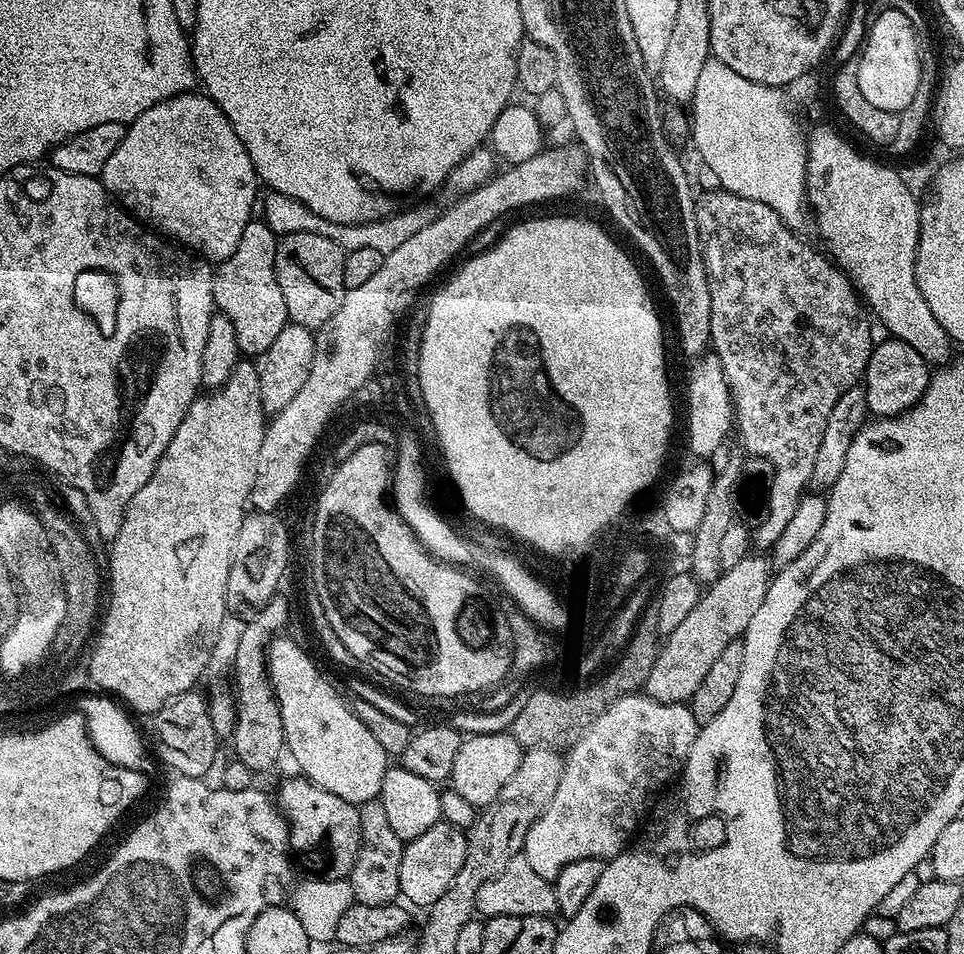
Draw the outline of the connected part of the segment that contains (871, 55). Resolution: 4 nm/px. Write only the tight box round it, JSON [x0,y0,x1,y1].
[858,8,920,114]

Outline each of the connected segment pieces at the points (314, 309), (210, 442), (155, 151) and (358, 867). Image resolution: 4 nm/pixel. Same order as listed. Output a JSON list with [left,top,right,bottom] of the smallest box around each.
[[274,232,346,330],[92,362,266,714],[99,90,258,262],[347,799,405,906]]

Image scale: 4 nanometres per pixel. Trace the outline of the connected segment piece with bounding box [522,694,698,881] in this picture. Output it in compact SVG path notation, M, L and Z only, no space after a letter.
M633 694L630 696L620 696L611 706L597 718L586 730L586 734L582 734L582 738L577 744L567 749L566 759L564 761L564 769L562 770L562 778L558 782L558 790L554 790L554 798L550 798L550 806L546 806L546 810L538 818L538 822L534 822L534 826L530 826L530 834L526 834L526 842L524 843L523 855L526 862L530 862L530 866L535 872L553 881L558 878L558 874L562 874L562 869L570 866L570 862L582 862L582 858L598 858L602 861L609 861L613 856L620 855L629 847L628 839L632 836L632 831L640 824L640 815L648 808L648 799L651 798L652 792L656 792L672 775L679 773L683 769L684 764L688 761L690 754L690 746L694 746L696 741L696 733L698 725L691 707L687 703L667 704L666 702L658 702L654 698L650 698L647 694Z

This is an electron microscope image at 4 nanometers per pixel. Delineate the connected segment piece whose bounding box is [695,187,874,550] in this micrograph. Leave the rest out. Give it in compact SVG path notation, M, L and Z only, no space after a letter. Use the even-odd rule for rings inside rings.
M719 187L695 197L695 212L710 290L710 348L722 362L732 392L734 428L740 431L747 455L762 458L772 467L772 481L766 489L768 505L762 509L768 522L758 522L754 528L755 547L770 550L812 483L818 446L834 402L861 383L874 347L872 328L852 281L823 251L815 252L788 228L766 202L754 202L754 198L742 198Z

